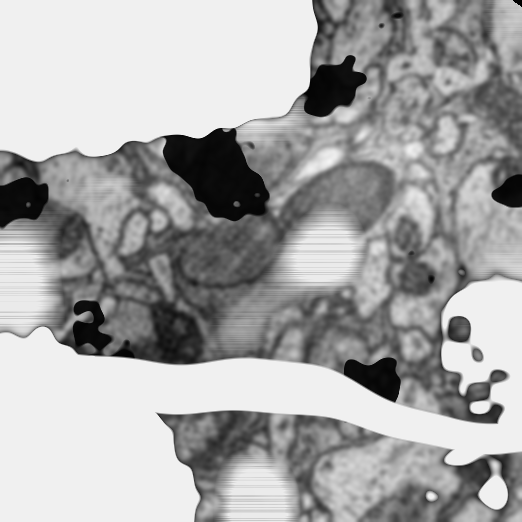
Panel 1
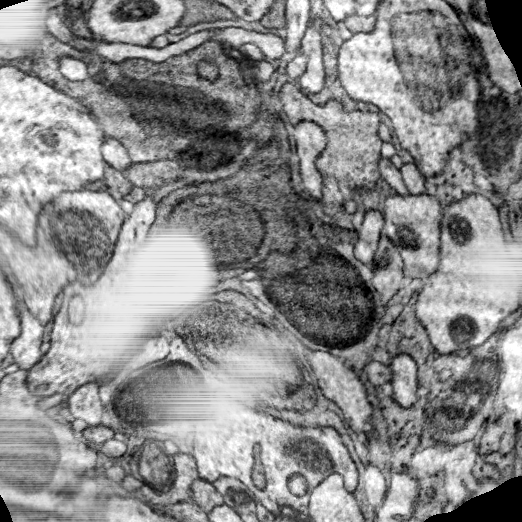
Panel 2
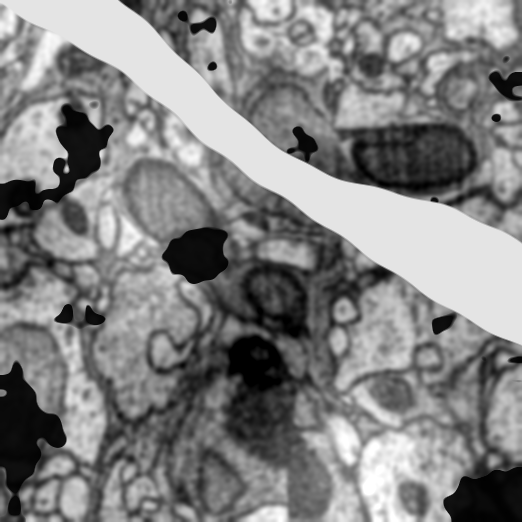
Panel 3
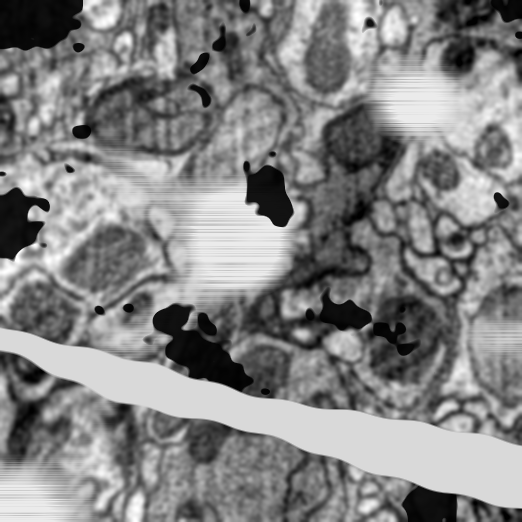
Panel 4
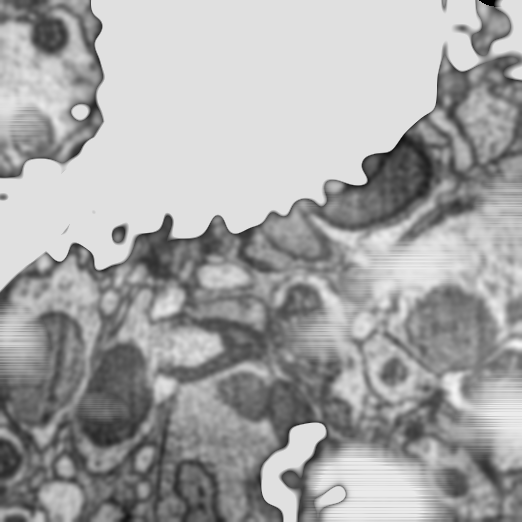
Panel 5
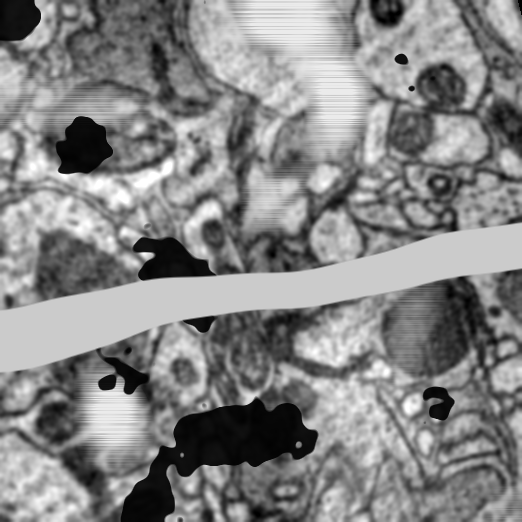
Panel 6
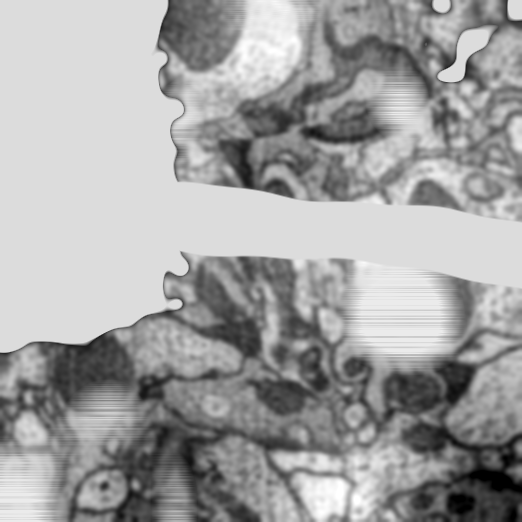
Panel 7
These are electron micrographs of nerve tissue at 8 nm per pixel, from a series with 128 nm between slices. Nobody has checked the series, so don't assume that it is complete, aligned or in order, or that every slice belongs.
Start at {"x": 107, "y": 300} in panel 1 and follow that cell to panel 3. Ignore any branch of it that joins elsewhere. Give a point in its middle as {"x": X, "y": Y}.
{"x": 346, "y": 442}

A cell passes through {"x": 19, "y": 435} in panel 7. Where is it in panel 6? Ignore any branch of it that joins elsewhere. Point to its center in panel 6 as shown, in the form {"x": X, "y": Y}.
{"x": 511, "y": 374}

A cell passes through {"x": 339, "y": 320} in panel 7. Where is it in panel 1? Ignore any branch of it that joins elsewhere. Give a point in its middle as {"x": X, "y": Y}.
{"x": 135, "y": 231}

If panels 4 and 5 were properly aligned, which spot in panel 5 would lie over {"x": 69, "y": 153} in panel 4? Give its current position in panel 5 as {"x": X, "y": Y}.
{"x": 460, "y": 210}

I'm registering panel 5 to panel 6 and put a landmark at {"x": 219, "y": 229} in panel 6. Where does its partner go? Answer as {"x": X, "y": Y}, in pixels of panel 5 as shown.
{"x": 287, "y": 278}

